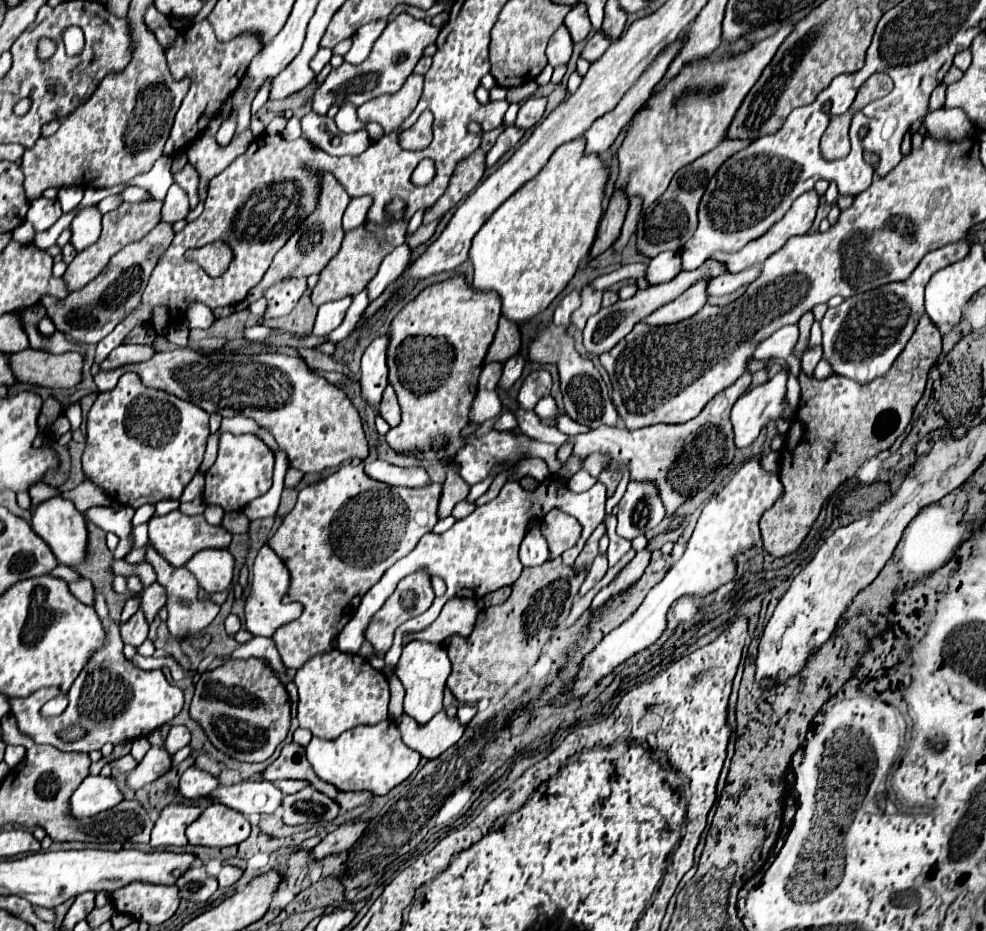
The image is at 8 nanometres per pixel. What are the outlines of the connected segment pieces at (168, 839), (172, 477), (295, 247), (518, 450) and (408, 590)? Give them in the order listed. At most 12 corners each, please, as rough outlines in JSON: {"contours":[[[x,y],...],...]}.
{"contours":[[[198,805],[162,809],[150,845],[184,847],[184,831],[200,817]],[[124,373],[86,419],[84,473],[138,509],[180,499],[208,413]],[[322,175],[318,207],[276,253],[248,301],[284,277],[320,273],[344,239],[350,203]],[[490,431],[454,455],[460,477],[476,485],[502,461],[540,457],[554,475],[558,447]],[[426,571],[406,575],[370,619],[366,641],[380,653],[400,623],[434,601]]]}

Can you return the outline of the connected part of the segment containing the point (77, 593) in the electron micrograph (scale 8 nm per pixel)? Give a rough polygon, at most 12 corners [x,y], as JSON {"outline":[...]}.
{"outline":[[88,579],[68,583],[70,593],[84,605],[92,605],[94,587]]}

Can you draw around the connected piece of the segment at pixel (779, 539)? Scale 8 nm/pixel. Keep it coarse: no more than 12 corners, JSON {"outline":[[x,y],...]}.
{"outline":[[922,315],[866,385],[800,373],[780,449],[784,487],[760,519],[796,551],[828,495],[892,447],[942,335]]}

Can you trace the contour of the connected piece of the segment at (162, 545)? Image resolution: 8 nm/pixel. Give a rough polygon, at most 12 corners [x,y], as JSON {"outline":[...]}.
{"outline":[[204,515],[152,517],[152,547],[184,567],[196,551],[228,549],[232,535]]}

